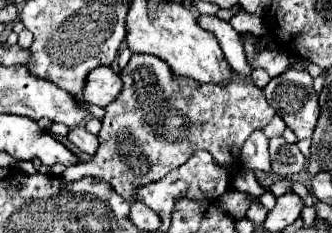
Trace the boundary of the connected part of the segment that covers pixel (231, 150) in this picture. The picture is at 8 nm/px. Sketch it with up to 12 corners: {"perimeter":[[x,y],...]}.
{"perimeter":[[155,56],[121,74],[93,176],[131,198],[197,150],[235,174],[275,116],[239,72],[219,86]]}

